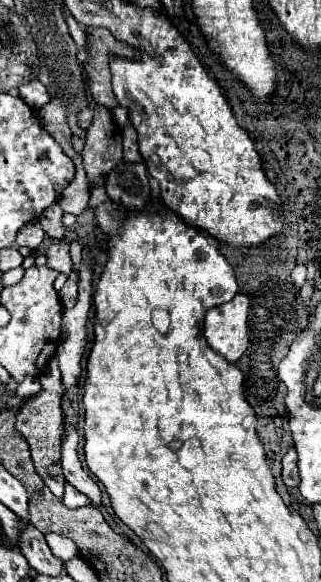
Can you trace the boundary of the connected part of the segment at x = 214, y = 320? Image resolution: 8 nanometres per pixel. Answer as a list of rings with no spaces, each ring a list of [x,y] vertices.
[[[237,293],[229,303],[213,307],[213,311],[205,315],[207,343],[231,363],[235,363],[245,353],[249,343],[247,311],[247,295]]]

